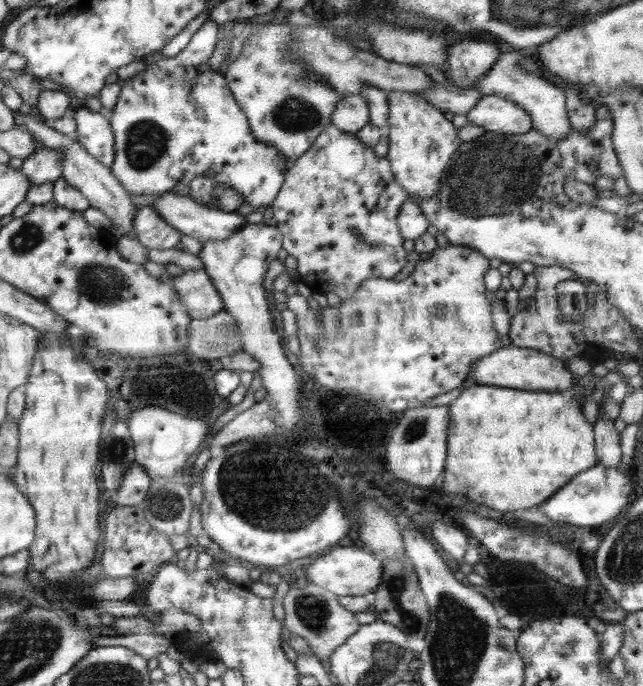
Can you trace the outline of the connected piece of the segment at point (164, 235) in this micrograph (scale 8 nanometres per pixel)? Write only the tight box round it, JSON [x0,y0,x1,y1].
[132,205,183,249]

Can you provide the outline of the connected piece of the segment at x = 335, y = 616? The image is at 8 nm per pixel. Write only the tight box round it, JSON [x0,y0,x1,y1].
[282,582,360,666]

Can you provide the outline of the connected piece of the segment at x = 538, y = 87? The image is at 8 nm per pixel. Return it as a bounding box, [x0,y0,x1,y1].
[475,50,571,139]

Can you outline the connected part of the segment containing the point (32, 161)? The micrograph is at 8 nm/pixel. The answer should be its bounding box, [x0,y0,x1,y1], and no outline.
[22,147,64,184]

